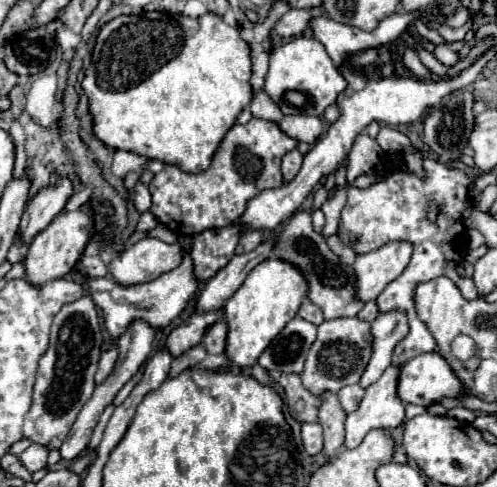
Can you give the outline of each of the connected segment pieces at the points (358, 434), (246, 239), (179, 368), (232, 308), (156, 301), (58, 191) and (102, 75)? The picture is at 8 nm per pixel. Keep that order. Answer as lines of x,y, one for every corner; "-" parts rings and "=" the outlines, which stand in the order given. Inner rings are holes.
390,366
366,388
360,406
346,418
346,448
356,448
370,430
392,430
404,422
404,402
394,390
398,366
=
250,230
250,234
242,234
240,242
236,246
236,254
244,254
254,250
262,242
262,232
260,230
=
202,346
190,348
186,354
182,354
182,356
176,358
176,360
172,360
172,368
170,368
168,378
174,378
174,376
178,376
178,374
184,372
184,370
196,368
196,366
204,360
204,356
206,356
206,350
202,350
=
276,258
260,262
224,306
224,318
228,324
224,356
230,364
238,368
254,366
262,350
266,350
280,330
296,316
304,300
306,282
302,282
302,274
298,274
294,266
286,266
286,262
278,262
=
184,252
182,264
176,270
162,274
160,278
152,282
136,284
128,288
118,286
112,278
86,278
94,304
104,312
104,322
106,322
106,330
110,338
118,340
134,320
144,320
154,330
160,330
168,326
174,318
178,318
180,312
188,306
188,302
194,298
200,286
198,282
194,282
194,272
190,270
190,266
192,266
192,258
188,252
=
60,178
50,186
42,188
36,196
28,200
28,206
20,218
20,240
30,244
32,238
42,232
66,206
68,198
72,196
72,182
68,178
=
142,12
136,16
118,16
110,22
106,22
104,26
100,26
100,30
96,34
96,46
92,50
90,66
86,68
84,80
82,80
82,90
88,96
88,112
92,114
92,132
100,142
104,142
106,146
110,146
114,150
128,150
138,156
150,158
150,160
174,164
180,170
192,172
192,174
204,172
206,166
210,166
210,158
214,156
218,142
224,138
226,130
230,130
230,126
236,122
236,116
242,112
242,108
246,108
252,100
252,86
248,82
250,74
252,74
250,66
252,66
250,46
238,36
238,30
224,24
224,20
216,14
208,12
200,18
186,18
186,16
164,14
164,12

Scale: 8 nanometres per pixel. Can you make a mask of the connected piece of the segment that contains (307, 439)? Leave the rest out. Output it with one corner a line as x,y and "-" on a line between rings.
304,422
302,424
302,442
308,454
318,454
322,450
322,426
318,422

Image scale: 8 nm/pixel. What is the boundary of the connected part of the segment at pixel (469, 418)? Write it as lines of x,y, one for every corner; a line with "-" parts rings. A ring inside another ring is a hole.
452,408
446,414
456,418
456,420
460,420
460,422
474,422
474,418
476,418
476,412
472,412
468,408

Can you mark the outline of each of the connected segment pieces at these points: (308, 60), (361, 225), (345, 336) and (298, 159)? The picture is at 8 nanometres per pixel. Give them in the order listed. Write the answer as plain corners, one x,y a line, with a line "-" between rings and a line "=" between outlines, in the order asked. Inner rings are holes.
302,34
270,50
270,68
264,80
264,92
278,104
282,114
322,116
324,110
336,102
336,96
344,88
346,80
330,62
324,46
320,42
314,42
314,38
=
422,158
424,178
412,174
406,166
392,160
392,170
380,180
370,184
368,188
356,188
350,186
348,190
348,202
342,210
340,224
338,224
338,238
344,246
352,248
356,254
372,252
388,242
404,240
412,244
412,258
418,258
418,262
410,262
406,266
406,278
400,276
394,282
390,282
390,290
384,290
376,298
378,312
390,312
392,308
402,310
408,318
408,336
402,338
392,354
392,364
402,364
418,354
434,352
438,346
434,342
434,336
422,322
418,322
418,316
414,314
414,286
418,282
428,282
430,278
448,276
456,282
456,286
462,290
466,300
476,300
478,290
472,282
472,278
460,276
456,272
456,266
464,260
468,252
468,238
466,238
466,226
462,220
462,212
472,206
470,186
472,180
466,172
448,166
444,162
438,162
436,158
-
428,208
434,208
438,212
436,220
428,220
=
358,318
324,320
318,326
318,338
312,344
300,380
306,390
320,396
324,390
338,392
348,384
358,384
366,362
370,360
370,324
=
292,150
288,152
284,158
282,158
282,176
284,176
284,184
292,182
294,176
298,174
300,166
302,166
302,154
298,150

